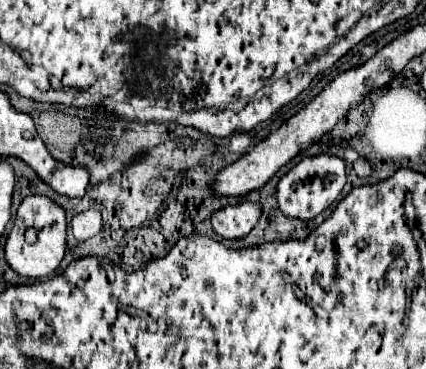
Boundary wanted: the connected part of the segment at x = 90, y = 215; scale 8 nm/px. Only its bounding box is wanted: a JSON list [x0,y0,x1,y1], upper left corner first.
[71,209,103,241]

